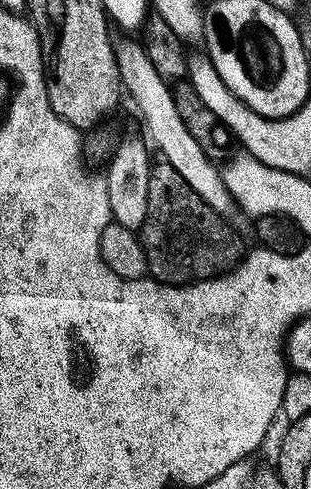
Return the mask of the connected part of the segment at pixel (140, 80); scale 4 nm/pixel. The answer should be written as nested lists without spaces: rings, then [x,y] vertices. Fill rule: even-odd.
[[[134,38],[126,39],[130,40],[124,41],[123,44],[119,43],[114,53],[125,95],[129,99],[130,96],[134,99],[134,104],[138,107],[139,114],[142,115],[142,124],[150,134],[148,135],[149,143],[155,149],[158,147],[162,151],[161,159],[169,162],[172,170],[176,170],[176,174],[180,174],[180,178],[184,178],[184,182],[188,182],[188,186],[192,186],[192,190],[200,194],[203,202],[216,215],[230,218],[230,215],[236,212],[236,205],[228,186],[224,186],[224,178],[219,165],[209,160],[200,150],[199,143],[188,134],[188,129],[184,126],[184,121],[176,108],[171,85],[164,78],[160,78],[160,74],[156,74],[156,66],[152,66],[152,58],[148,58],[145,47],[139,41],[137,44]]]

